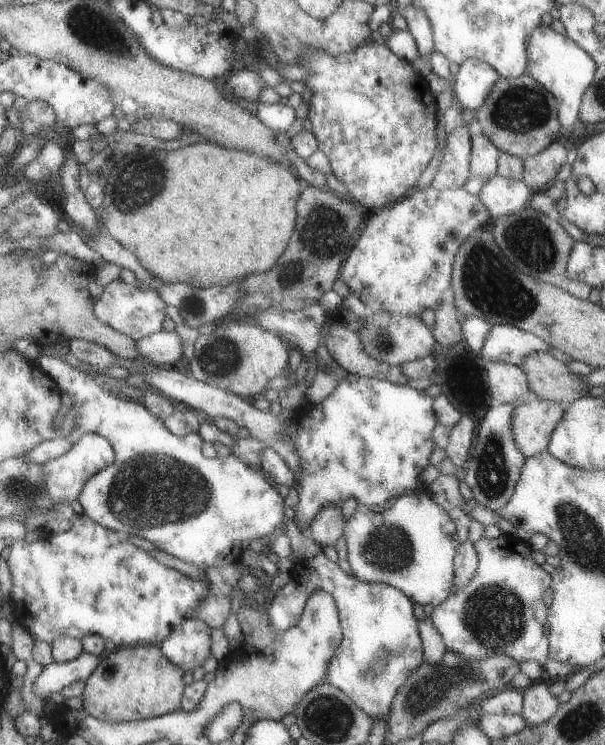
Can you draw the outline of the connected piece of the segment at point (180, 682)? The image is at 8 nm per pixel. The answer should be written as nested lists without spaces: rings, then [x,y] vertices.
[[[138,644],[108,652],[99,668],[86,680],[82,694],[84,709],[91,716],[109,722],[131,722],[181,709],[185,672],[165,656],[160,645]]]

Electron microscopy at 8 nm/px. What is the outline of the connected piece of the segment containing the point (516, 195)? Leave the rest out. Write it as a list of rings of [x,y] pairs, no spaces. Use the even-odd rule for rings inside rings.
[[[495,174],[480,188],[477,198],[487,209],[490,221],[513,214],[528,206],[533,192],[523,181],[517,182]]]

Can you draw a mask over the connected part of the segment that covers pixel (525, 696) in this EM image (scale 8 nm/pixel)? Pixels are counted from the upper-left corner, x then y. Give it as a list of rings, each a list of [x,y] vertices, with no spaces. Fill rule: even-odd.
[[[533,680],[522,691],[522,707],[519,712],[527,726],[547,722],[557,710],[557,697],[551,694],[549,685]]]

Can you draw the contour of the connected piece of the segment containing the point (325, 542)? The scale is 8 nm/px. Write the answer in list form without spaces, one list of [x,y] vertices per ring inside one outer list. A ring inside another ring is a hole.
[[[335,504],[323,506],[317,514],[315,520],[309,525],[307,536],[320,546],[333,546],[335,541],[342,536],[343,515],[341,509]]]

